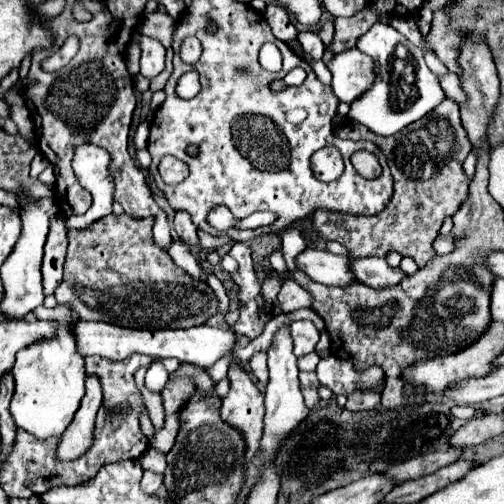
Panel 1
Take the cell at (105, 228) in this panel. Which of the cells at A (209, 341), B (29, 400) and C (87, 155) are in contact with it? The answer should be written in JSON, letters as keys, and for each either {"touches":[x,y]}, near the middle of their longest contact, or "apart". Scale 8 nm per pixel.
{"A":{"touches":[140,328]},"B":{"touches":[71,308]},"C":{"touches":[91,223]}}

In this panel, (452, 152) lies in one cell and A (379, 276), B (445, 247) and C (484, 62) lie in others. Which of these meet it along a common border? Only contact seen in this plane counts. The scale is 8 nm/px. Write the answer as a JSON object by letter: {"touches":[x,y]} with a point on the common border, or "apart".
{"A":{"touches":[369,256]},"B":{"touches":[433,244]},"C":{"touches":[464,128]}}

